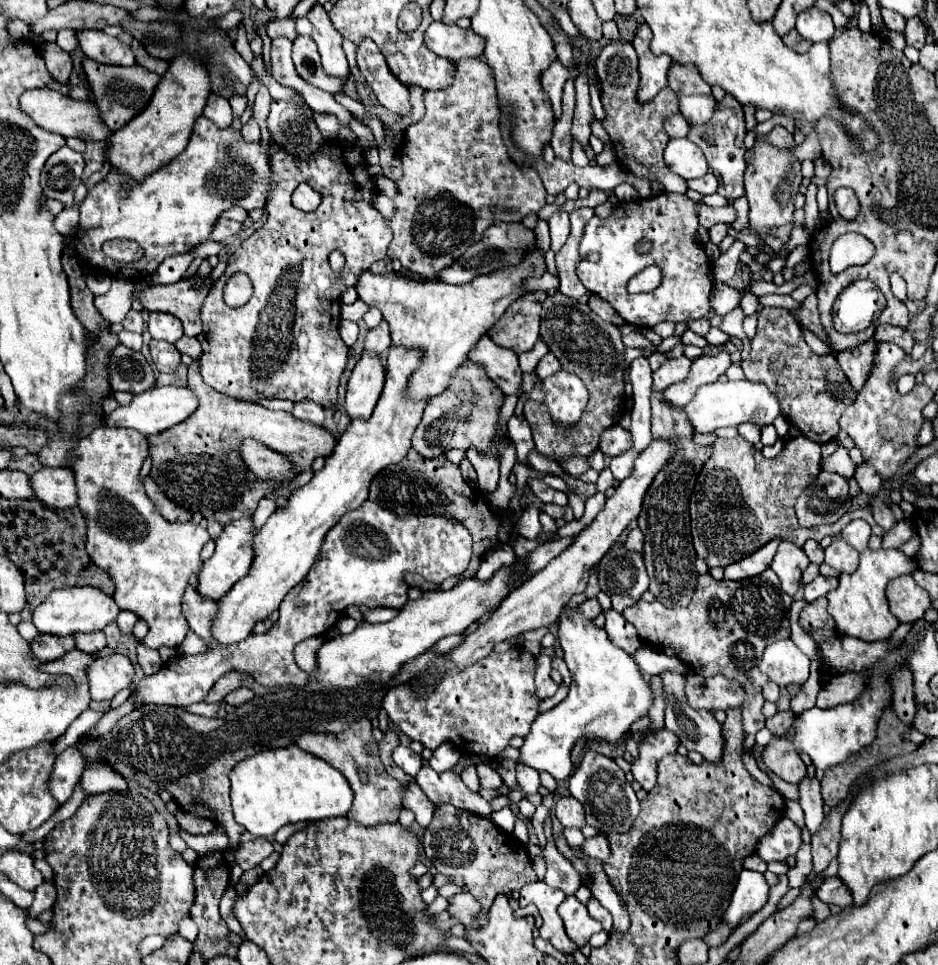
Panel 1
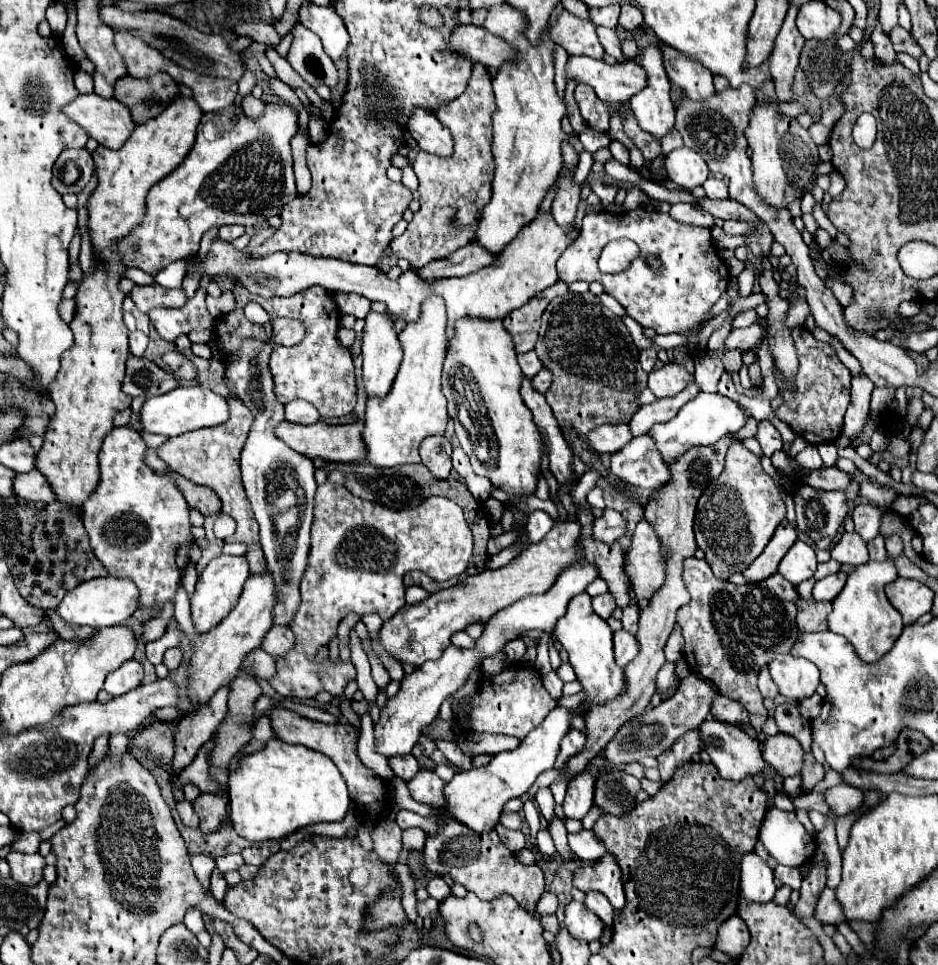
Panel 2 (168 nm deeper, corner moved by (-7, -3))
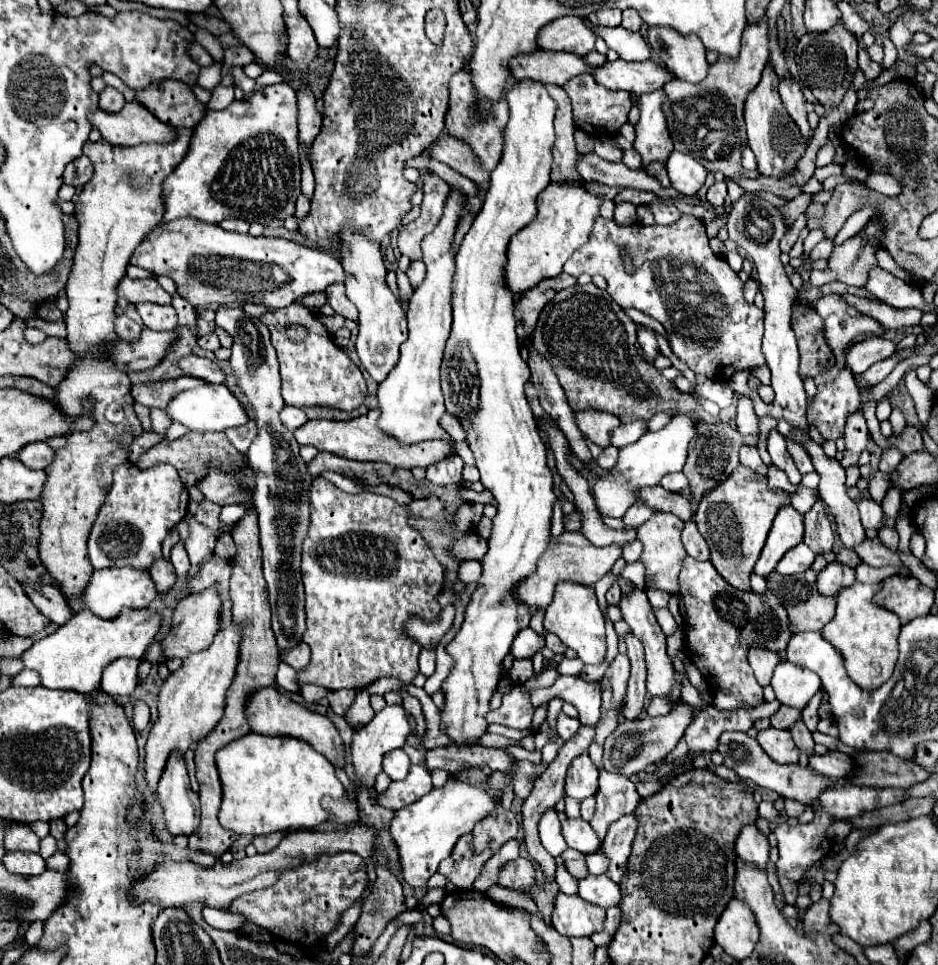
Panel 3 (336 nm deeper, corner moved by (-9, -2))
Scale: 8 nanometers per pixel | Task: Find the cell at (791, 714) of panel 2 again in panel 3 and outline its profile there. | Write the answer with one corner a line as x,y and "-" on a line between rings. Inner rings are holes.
781,706
769,720
771,720
773,728
789,730
789,726
791,726
793,722
797,722
797,718
801,718
801,710
791,708
791,706

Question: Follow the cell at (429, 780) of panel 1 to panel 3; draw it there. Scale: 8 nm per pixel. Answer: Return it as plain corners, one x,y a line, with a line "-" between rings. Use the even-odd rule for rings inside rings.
411,766
405,780
391,782
387,792
379,794
377,802
389,810
399,810
411,802
417,802
421,796
433,790
431,772
423,766

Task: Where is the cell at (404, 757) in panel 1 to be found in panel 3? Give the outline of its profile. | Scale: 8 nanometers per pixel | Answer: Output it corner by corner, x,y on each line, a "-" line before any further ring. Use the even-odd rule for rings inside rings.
393,750
383,758
383,770
389,774
391,780
403,780
409,774
409,756
403,750

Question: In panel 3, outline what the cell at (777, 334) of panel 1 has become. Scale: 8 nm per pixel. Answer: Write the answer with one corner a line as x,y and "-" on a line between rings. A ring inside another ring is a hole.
845,366
833,382
817,386
817,394
807,406
807,424
817,428
825,440
837,440
843,436
847,416
859,406
859,388

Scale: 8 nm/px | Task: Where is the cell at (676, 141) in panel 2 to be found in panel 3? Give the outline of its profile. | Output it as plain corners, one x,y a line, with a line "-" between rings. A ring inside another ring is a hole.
653,162
653,166
649,166
647,172
649,172
651,176
655,176
663,186
669,186
669,176
667,176
665,164
661,164
661,162

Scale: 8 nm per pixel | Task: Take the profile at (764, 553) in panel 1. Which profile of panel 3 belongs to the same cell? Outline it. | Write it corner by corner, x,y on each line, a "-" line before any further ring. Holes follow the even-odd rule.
785,506
779,510
773,522
773,528
765,542
765,550
755,564
755,574
763,578
771,574
783,554
799,542
803,542
803,514
799,514
793,506

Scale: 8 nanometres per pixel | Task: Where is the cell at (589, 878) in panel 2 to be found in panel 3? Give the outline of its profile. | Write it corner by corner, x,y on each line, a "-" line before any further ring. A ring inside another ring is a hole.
627,814
609,826
607,836
603,838
603,844
601,844
601,852
609,858
607,876
617,884
621,884
621,878
625,878
625,866
631,854
635,828
637,828
635,816

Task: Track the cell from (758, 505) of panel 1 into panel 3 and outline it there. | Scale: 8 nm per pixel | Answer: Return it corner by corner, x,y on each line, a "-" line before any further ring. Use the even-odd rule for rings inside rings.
739,464
733,474
707,496
703,496
695,514
697,528
707,540
711,550
711,562
715,570
735,588
749,590
749,576
765,546
771,524
781,506
791,504
791,496
783,490
771,490
767,480
755,474
751,468

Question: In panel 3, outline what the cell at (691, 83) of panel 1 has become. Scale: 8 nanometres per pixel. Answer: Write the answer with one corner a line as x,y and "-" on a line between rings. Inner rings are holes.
651,26
649,44
653,54
675,74
675,78
699,84
707,76
709,64
705,60
705,46
701,46
697,36
681,36
671,28

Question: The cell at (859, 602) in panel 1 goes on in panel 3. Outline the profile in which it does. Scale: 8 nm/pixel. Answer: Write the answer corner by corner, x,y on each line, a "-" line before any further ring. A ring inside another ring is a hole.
855,582
853,586
841,588
837,594
837,612
833,620
821,630
823,638
845,656
845,668
851,680
865,690
879,688
893,674
893,666
897,662
897,636
901,622
897,614
873,602
873,596
881,584
883,582

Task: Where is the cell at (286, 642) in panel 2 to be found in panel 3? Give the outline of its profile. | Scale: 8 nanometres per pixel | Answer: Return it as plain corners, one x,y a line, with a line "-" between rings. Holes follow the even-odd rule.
299,642
297,646
293,646
293,650
285,650
285,654
281,654
281,658
289,666
293,666
295,670
301,670
303,666
309,664
311,652
309,652
309,646
305,642

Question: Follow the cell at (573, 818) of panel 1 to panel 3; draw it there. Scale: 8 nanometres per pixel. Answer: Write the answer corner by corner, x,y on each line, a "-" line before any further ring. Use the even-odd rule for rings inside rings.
581,754
581,758
575,758
569,766
567,780
565,780
565,794
575,798
577,802
583,802
589,796
597,794
597,778
599,772
595,764
591,762
589,754

